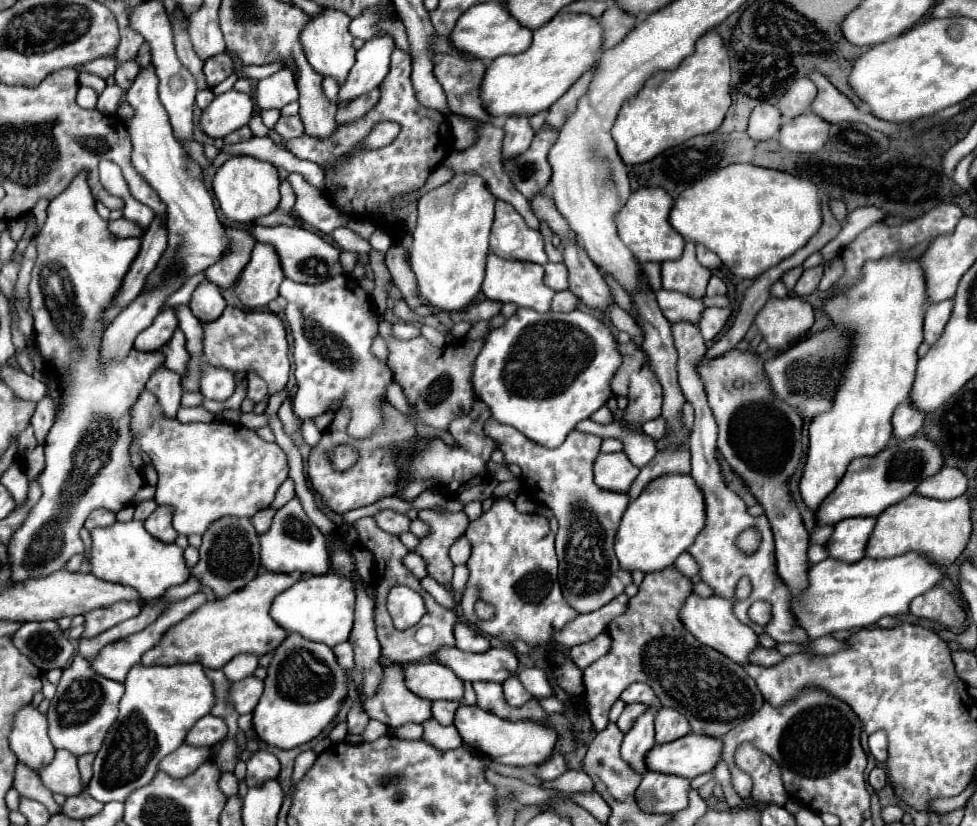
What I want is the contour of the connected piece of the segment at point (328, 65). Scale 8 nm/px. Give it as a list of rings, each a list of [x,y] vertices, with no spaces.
[[[326,9],[324,13],[312,17],[312,21],[302,31],[302,47],[304,47],[308,63],[322,77],[336,79],[338,85],[342,81],[346,81],[346,77],[354,65],[354,53],[356,51],[352,47],[354,39],[348,33],[348,25],[350,25],[350,17],[346,13],[336,11],[336,9]]]

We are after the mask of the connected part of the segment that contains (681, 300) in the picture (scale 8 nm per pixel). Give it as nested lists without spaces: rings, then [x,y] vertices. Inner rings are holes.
[[[666,289],[656,291],[656,301],[666,315],[670,323],[674,321],[690,321],[692,325],[698,325],[706,305],[702,299],[692,299],[682,293],[670,293]]]

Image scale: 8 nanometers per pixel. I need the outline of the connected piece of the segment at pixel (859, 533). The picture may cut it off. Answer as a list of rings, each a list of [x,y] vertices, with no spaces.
[[[854,517],[836,523],[832,537],[826,543],[828,557],[844,563],[860,561],[864,557],[864,547],[874,529],[874,523],[874,517]]]

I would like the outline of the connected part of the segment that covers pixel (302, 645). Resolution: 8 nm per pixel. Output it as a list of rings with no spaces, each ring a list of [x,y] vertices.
[[[290,633],[286,641],[274,651],[264,681],[264,693],[252,713],[256,737],[266,745],[292,749],[308,743],[334,719],[340,703],[346,697],[346,673],[336,663],[330,647],[308,641],[298,633]]]

